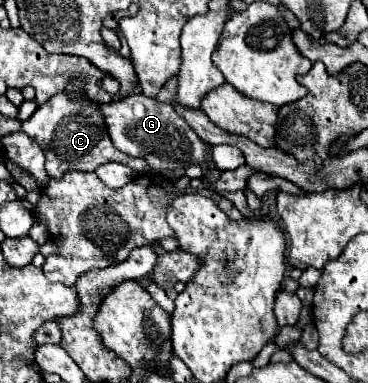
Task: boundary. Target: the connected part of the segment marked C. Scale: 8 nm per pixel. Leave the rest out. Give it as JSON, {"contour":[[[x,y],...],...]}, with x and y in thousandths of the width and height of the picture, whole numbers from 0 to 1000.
{"contour":[[[174,243],[147,248],[130,269],[109,274],[103,290],[60,321],[60,342],[76,347],[92,368],[109,373],[125,405],[125,446],[141,467],[168,467],[174,452],[190,446],[261,446],[261,436],[321,420],[332,431],[348,431],[370,452],[391,446],[397,420],[380,410],[348,410],[332,394],[321,394],[283,332],[277,295],[266,279],[245,264],[196,264]]]}

